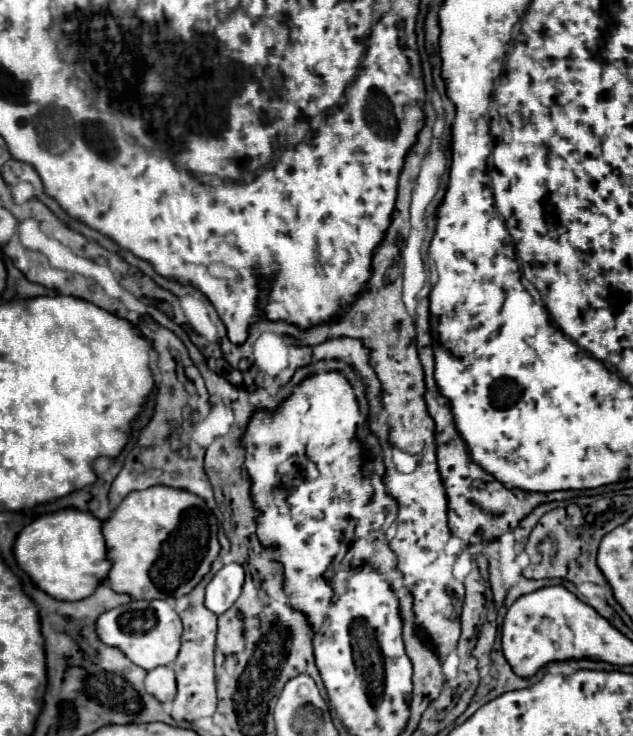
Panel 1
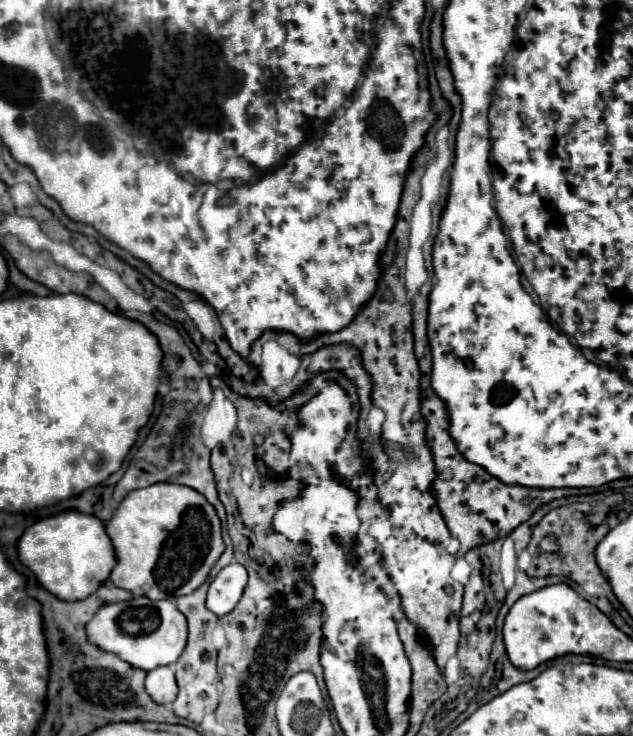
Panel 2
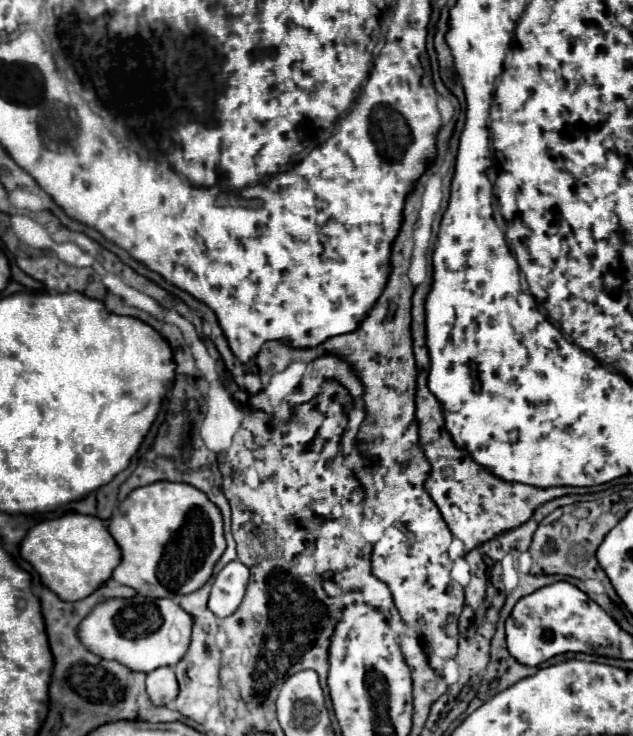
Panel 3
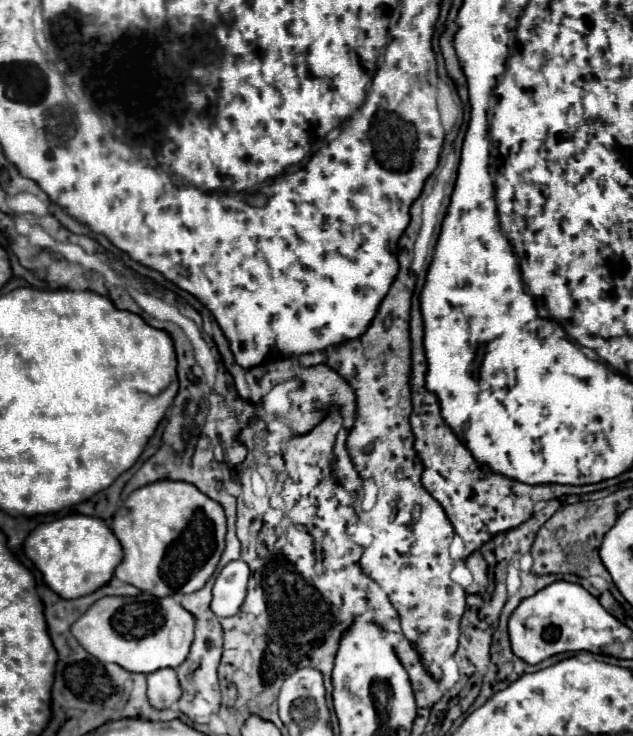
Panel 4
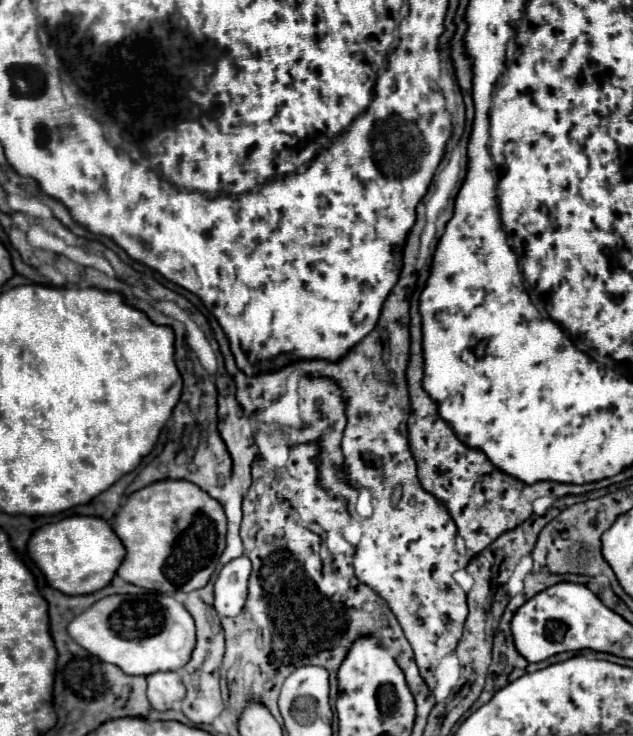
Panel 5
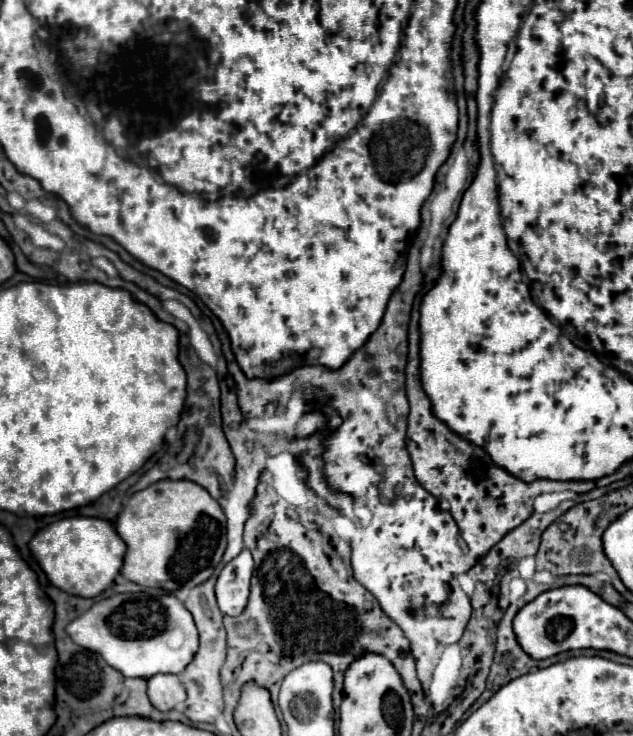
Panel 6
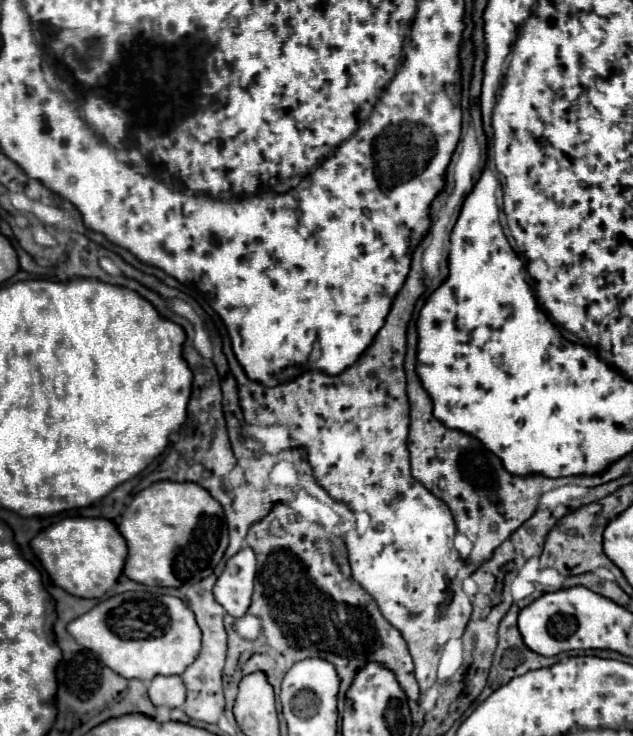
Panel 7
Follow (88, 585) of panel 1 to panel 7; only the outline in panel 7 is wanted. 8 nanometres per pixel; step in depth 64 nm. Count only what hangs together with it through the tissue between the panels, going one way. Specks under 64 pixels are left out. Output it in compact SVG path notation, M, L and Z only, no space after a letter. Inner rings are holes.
M64 518L58 524L42 530L32 548L56 586L72 596L100 598L118 580L124 568L128 546L114 522L106 518Z

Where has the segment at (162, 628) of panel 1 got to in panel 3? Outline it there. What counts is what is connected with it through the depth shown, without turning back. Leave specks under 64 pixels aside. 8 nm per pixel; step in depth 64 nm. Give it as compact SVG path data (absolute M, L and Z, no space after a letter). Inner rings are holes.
M148 596L112 598L96 604L96 608L80 622L78 638L96 656L116 660L134 672L152 672L160 666L178 664L190 644L192 616L174 600L154 600Z

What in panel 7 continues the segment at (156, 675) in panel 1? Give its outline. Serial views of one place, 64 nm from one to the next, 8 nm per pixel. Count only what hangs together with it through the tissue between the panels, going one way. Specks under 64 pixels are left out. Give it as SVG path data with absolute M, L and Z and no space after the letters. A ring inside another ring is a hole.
M156 676L150 682L148 692L154 706L180 708L186 700L186 686L180 676Z

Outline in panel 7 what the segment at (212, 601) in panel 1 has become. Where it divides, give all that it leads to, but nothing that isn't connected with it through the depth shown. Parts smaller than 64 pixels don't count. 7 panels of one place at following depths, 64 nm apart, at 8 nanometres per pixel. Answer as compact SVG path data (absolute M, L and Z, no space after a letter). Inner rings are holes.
M242 548L240 552L236 552L236 556L232 556L226 562L224 572L218 576L216 584L214 584L214 596L216 602L234 618L242 618L248 608L250 608L250 598L254 592L254 578L256 578L256 556L252 552L252 548Z

